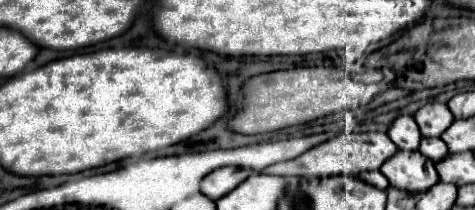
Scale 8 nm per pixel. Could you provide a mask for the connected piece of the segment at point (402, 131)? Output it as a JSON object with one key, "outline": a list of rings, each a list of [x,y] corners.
{"outline":[[[400,115],[398,119],[394,119],[388,129],[388,137],[392,139],[392,143],[396,143],[398,149],[416,151],[420,145],[420,131],[412,115]]]}

